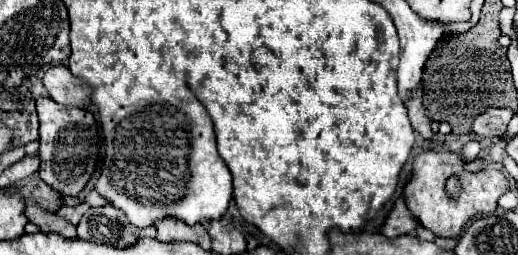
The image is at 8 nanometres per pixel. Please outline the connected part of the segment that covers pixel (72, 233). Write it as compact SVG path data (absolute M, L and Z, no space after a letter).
M28 206L26 208L26 216L32 224L36 224L42 232L58 232L66 238L76 238L76 226L70 224L68 220L60 218L54 212L48 212L40 206Z

